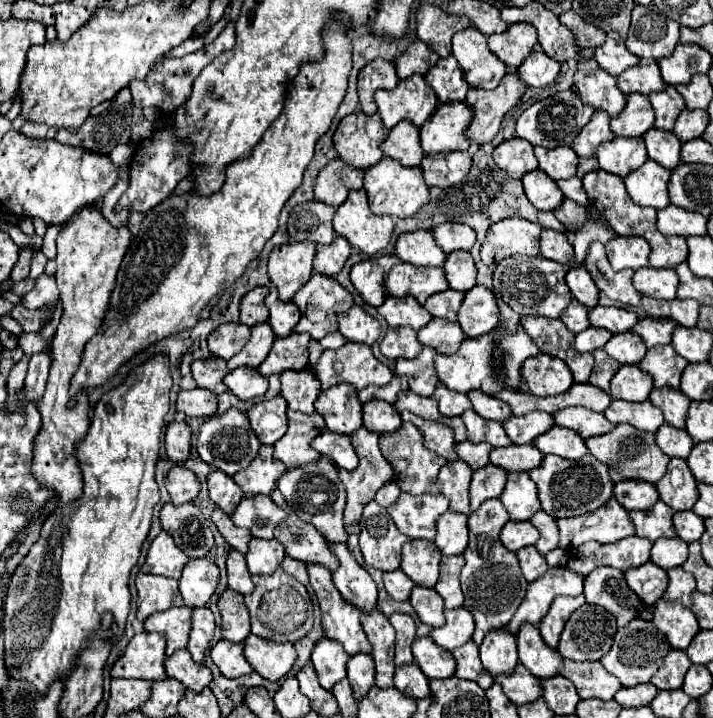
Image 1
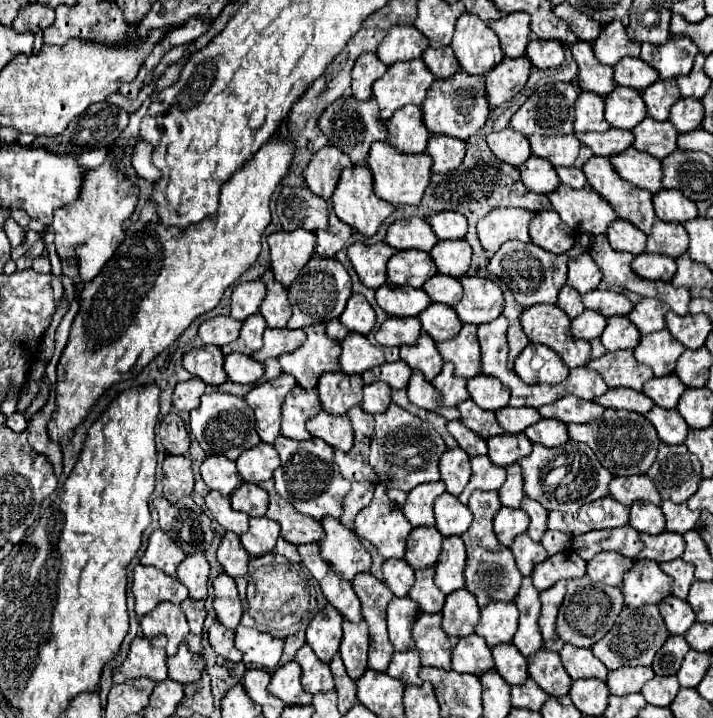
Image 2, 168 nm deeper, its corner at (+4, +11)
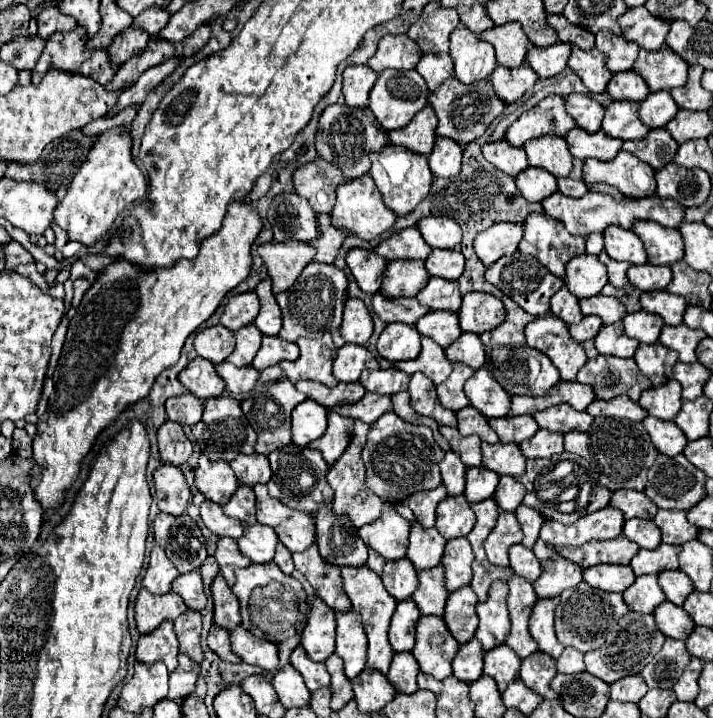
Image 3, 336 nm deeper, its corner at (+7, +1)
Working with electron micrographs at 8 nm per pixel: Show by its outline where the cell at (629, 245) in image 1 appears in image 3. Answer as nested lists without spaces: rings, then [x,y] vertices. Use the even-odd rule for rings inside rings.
[[[609,226],[603,232],[603,240],[605,240],[605,252],[613,260],[623,260],[629,264],[645,264],[647,262],[643,242],[633,230],[625,230],[621,226]]]

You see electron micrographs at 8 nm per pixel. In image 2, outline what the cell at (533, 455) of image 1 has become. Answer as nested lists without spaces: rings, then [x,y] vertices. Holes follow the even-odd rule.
[[[502,434],[488,438],[488,456],[498,466],[510,466],[532,452],[532,442],[524,434]]]

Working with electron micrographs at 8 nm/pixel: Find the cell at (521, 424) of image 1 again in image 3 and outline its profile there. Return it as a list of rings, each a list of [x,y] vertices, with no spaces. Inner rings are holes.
[[[533,416],[491,418],[489,426],[499,434],[501,442],[515,442],[515,444],[521,444],[523,440],[533,438],[533,434],[539,430]]]

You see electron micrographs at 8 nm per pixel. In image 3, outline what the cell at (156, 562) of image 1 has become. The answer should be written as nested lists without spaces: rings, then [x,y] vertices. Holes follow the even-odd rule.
[[[153,546],[149,566],[143,576],[143,586],[153,594],[165,594],[171,590],[171,582],[177,578],[177,568],[165,556],[165,550]]]

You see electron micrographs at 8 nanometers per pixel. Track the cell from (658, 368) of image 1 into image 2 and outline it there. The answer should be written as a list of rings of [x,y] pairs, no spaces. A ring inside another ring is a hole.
[[[660,330],[642,336],[640,344],[634,348],[634,358],[640,364],[650,366],[656,376],[666,376],[674,372],[676,360],[684,350],[686,348],[674,340],[668,330]]]

